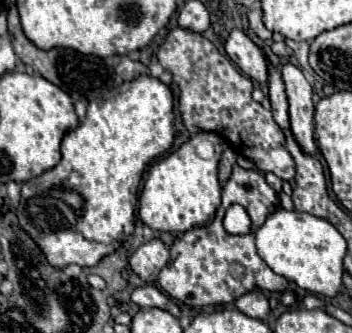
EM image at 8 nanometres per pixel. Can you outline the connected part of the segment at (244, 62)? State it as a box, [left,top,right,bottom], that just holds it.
[226,30,268,82]

